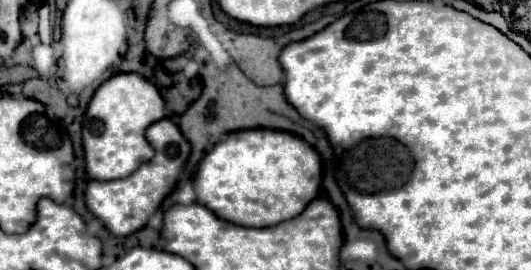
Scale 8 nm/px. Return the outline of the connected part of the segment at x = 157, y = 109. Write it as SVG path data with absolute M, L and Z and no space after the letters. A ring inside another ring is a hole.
M119 73L105 81L93 95L89 109L85 113L85 127L83 127L83 147L85 147L85 163L89 179L97 181L113 181L123 179L131 175L139 165L149 161L155 153L155 149L149 145L145 137L145 129L153 125L155 121L161 121L165 117L165 101L159 93L159 89L149 83L145 77L139 77L137 73Z

